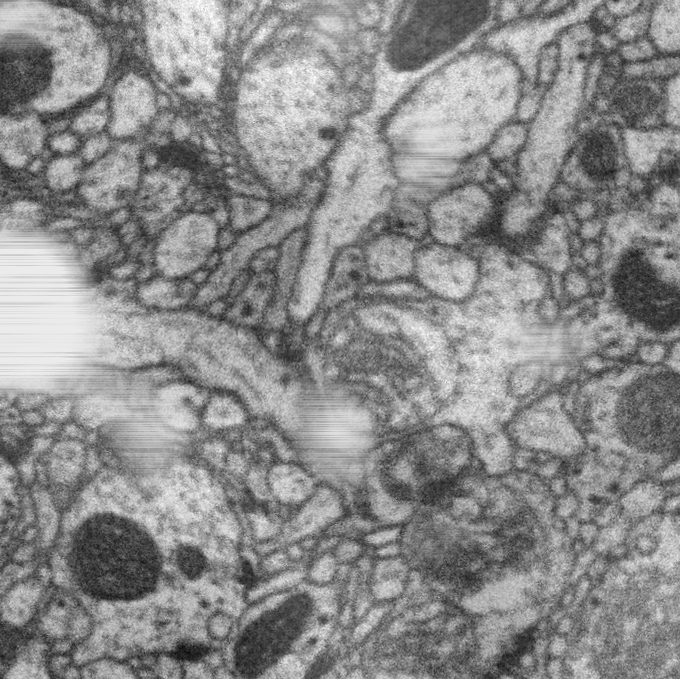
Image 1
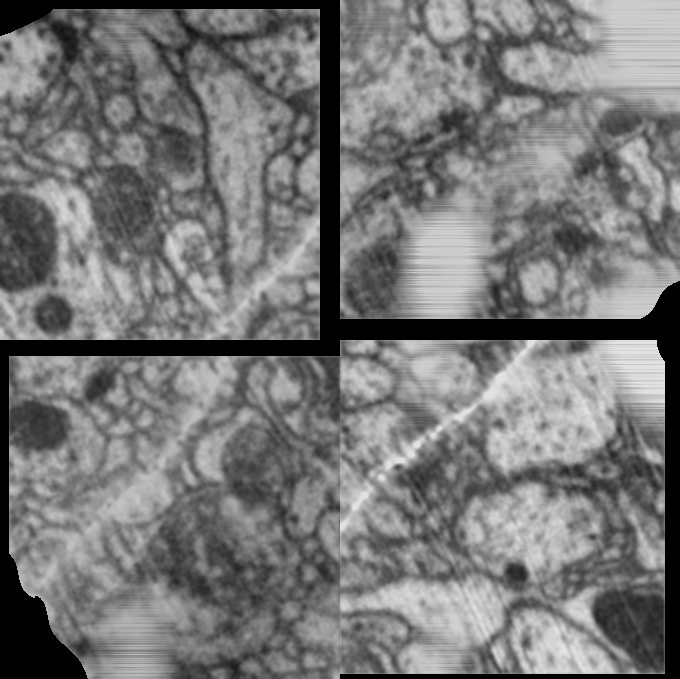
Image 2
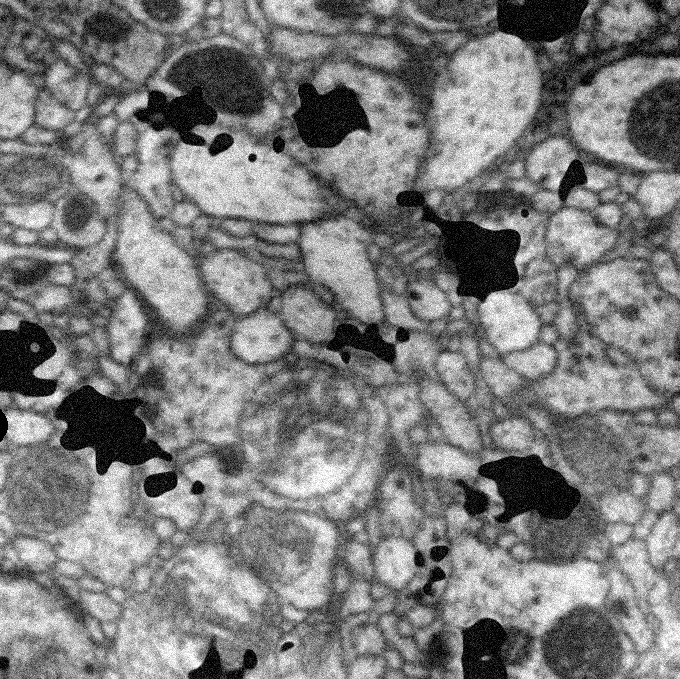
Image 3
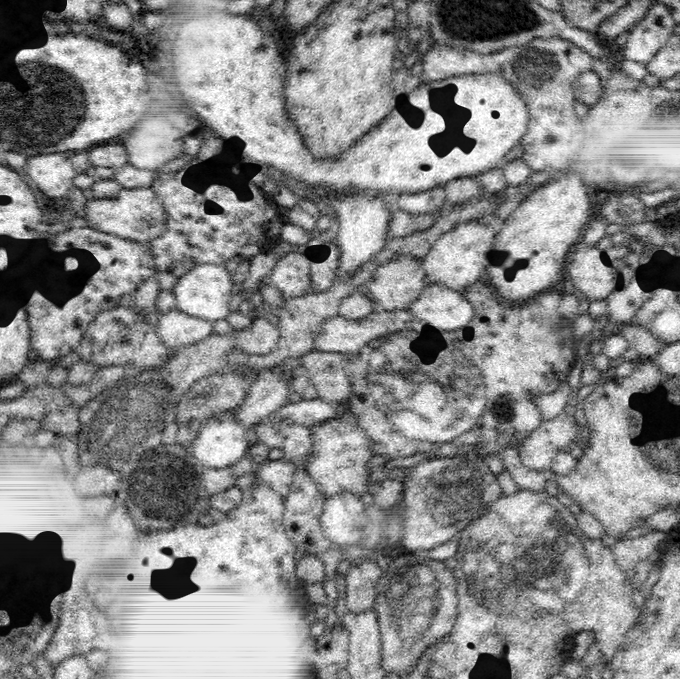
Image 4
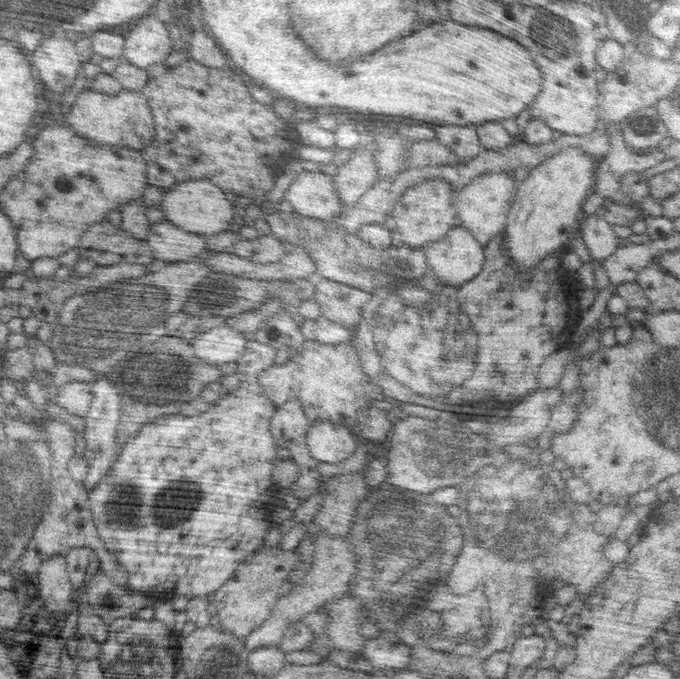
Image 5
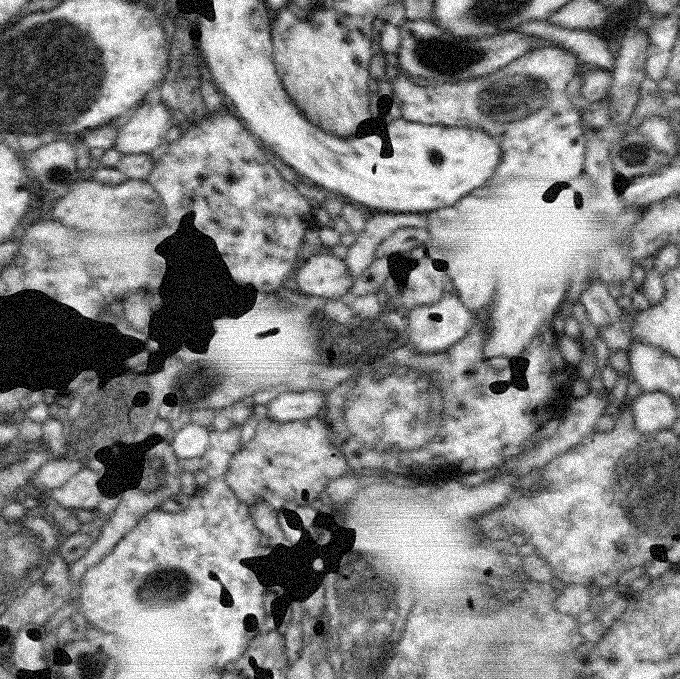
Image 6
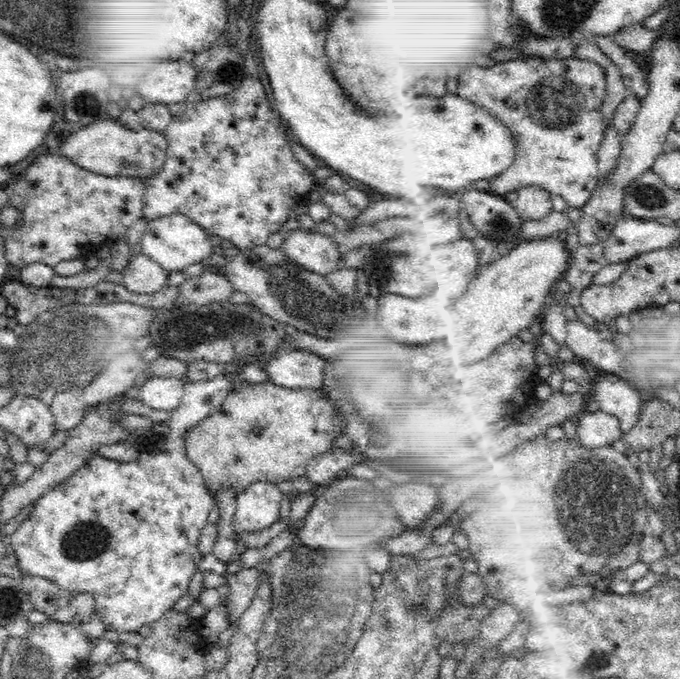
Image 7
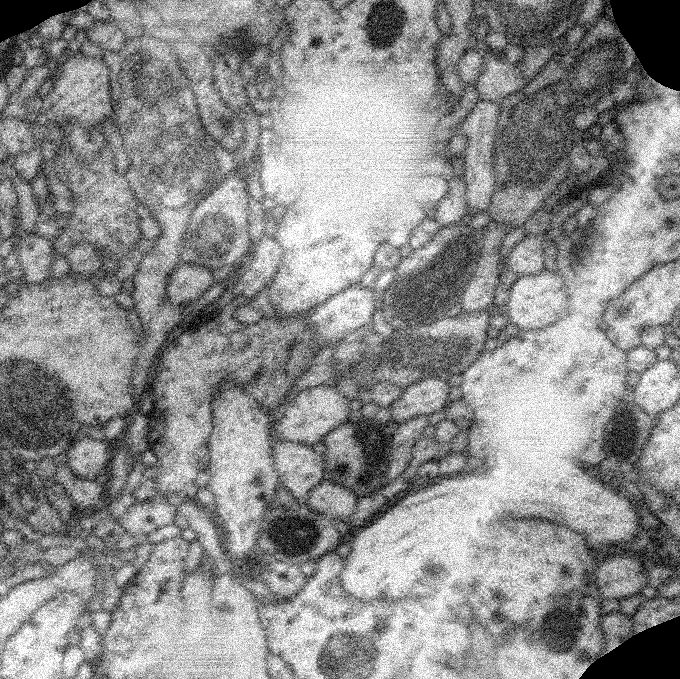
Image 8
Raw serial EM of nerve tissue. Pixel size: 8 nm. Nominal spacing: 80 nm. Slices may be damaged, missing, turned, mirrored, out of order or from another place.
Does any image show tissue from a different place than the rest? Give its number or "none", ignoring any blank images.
none

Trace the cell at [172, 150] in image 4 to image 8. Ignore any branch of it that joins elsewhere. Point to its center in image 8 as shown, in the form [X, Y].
[661, 387]

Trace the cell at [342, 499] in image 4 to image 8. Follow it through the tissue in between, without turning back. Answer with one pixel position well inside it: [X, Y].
[281, 177]

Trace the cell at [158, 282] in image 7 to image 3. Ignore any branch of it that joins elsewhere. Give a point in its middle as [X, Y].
[539, 360]

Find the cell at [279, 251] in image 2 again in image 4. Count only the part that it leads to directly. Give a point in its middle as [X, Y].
[259, 338]

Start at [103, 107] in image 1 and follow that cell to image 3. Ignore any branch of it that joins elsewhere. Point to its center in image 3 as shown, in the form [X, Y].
[593, 176]

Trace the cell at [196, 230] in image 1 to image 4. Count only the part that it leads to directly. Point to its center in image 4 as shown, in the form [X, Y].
[205, 294]

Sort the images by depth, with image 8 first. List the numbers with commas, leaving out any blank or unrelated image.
8, 7, 6, 5, 4, 3, 2, 1

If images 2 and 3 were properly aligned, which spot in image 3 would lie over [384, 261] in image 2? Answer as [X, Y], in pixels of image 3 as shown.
[64, 483]

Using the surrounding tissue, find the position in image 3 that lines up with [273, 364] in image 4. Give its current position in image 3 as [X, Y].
[454, 400]

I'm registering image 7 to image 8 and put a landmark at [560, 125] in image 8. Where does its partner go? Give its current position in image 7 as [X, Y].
[25, 347]

